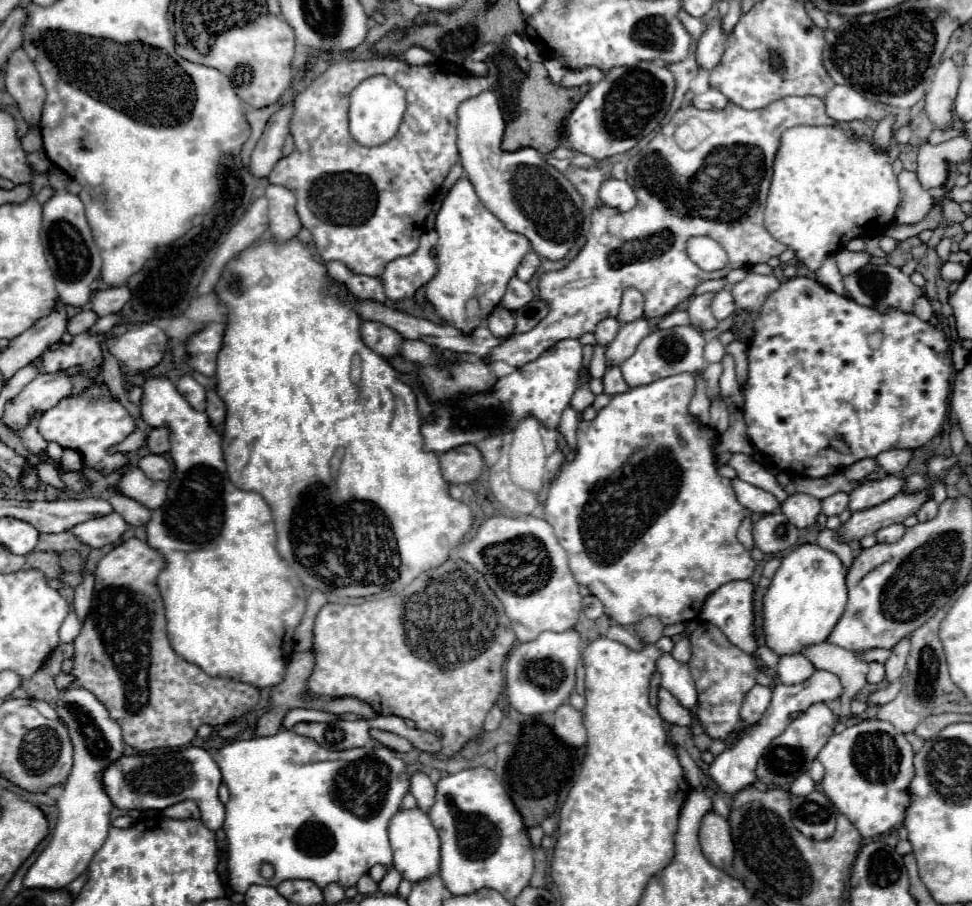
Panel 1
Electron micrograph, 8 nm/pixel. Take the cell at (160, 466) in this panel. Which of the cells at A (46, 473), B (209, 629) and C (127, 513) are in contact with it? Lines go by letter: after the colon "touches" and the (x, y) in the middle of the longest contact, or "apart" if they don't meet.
A: apart
B: touches (172, 472)
C: apart

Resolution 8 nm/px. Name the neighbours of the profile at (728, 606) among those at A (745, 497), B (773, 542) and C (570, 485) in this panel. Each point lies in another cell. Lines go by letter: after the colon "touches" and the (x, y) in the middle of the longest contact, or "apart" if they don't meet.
A: apart
B: apart
C: touches (716, 589)

